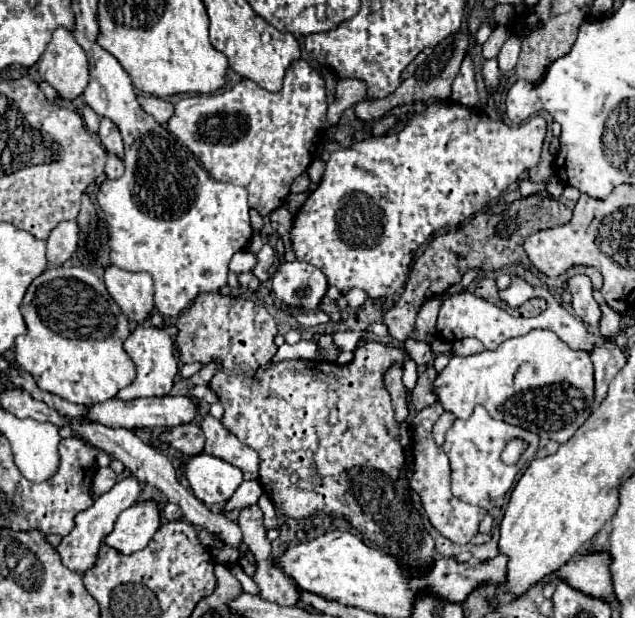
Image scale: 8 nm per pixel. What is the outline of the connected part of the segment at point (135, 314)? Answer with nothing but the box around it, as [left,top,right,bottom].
[105,265,153,323]

